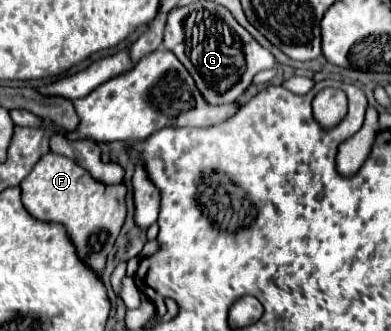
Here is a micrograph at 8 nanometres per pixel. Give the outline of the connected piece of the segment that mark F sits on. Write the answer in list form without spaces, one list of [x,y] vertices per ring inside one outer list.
[[[48,152],[36,162],[34,170],[22,180],[22,202],[34,218],[64,224],[78,250],[78,256],[94,272],[102,272],[108,254],[112,252],[114,242],[126,220],[124,184],[104,184],[92,178],[88,170],[84,170],[68,156]]]

